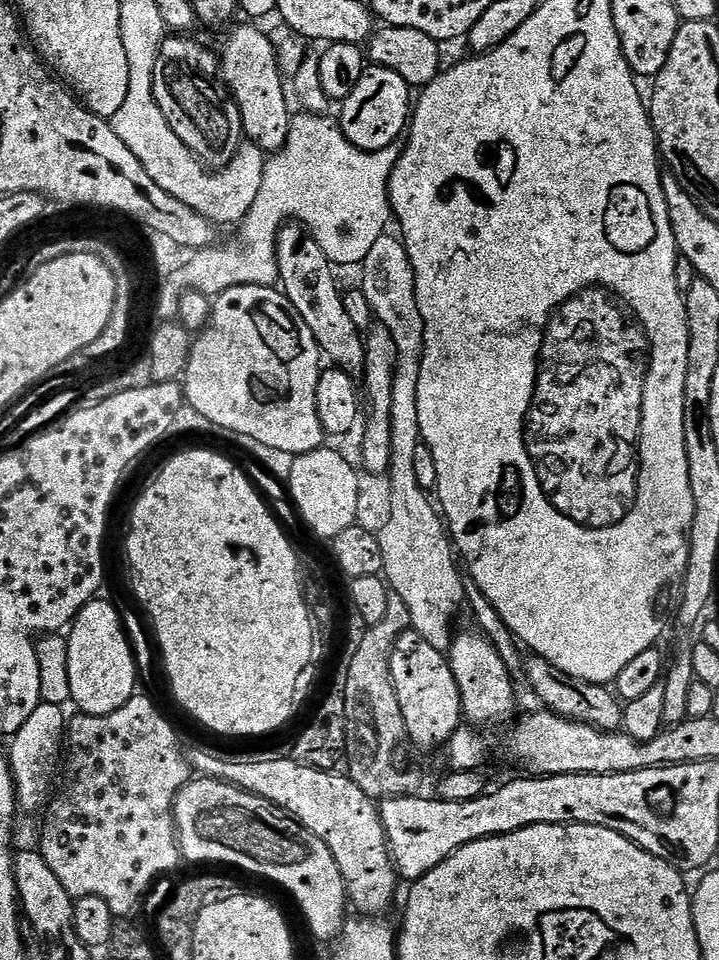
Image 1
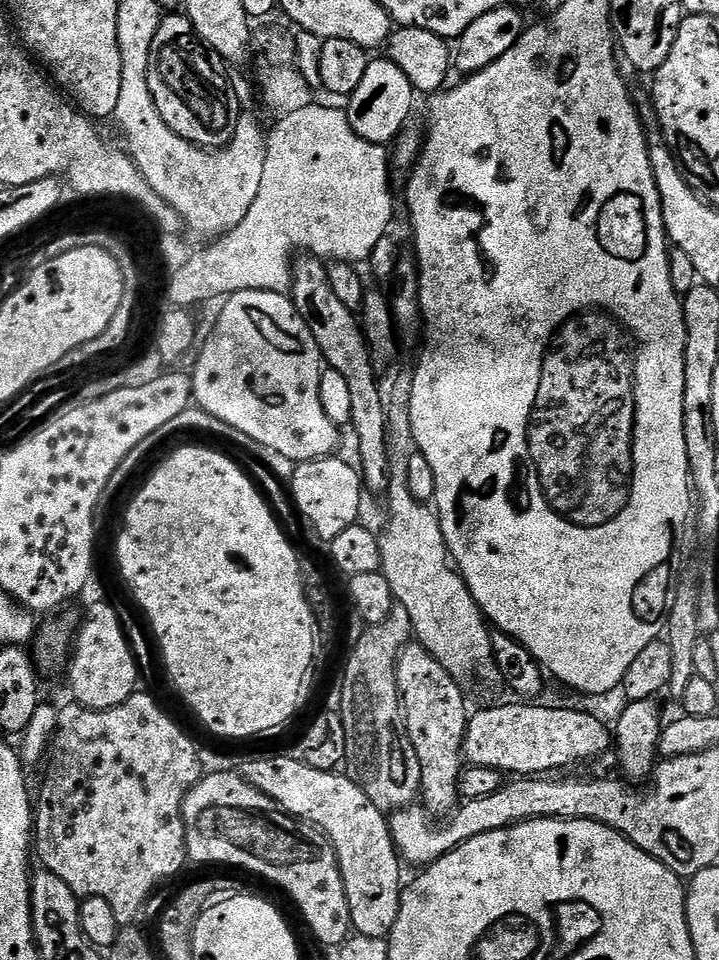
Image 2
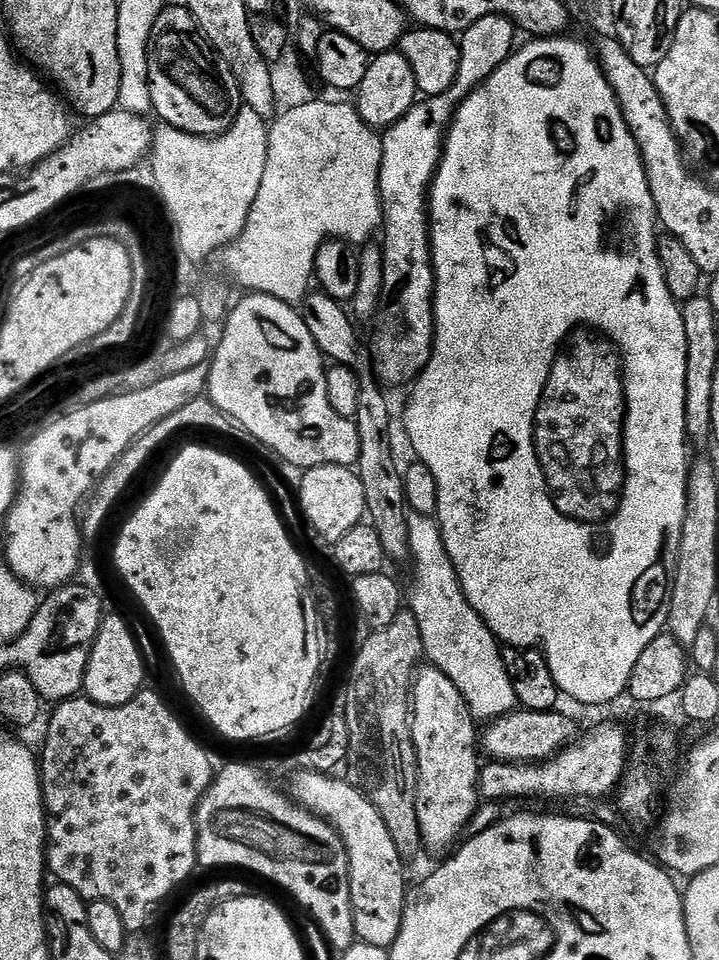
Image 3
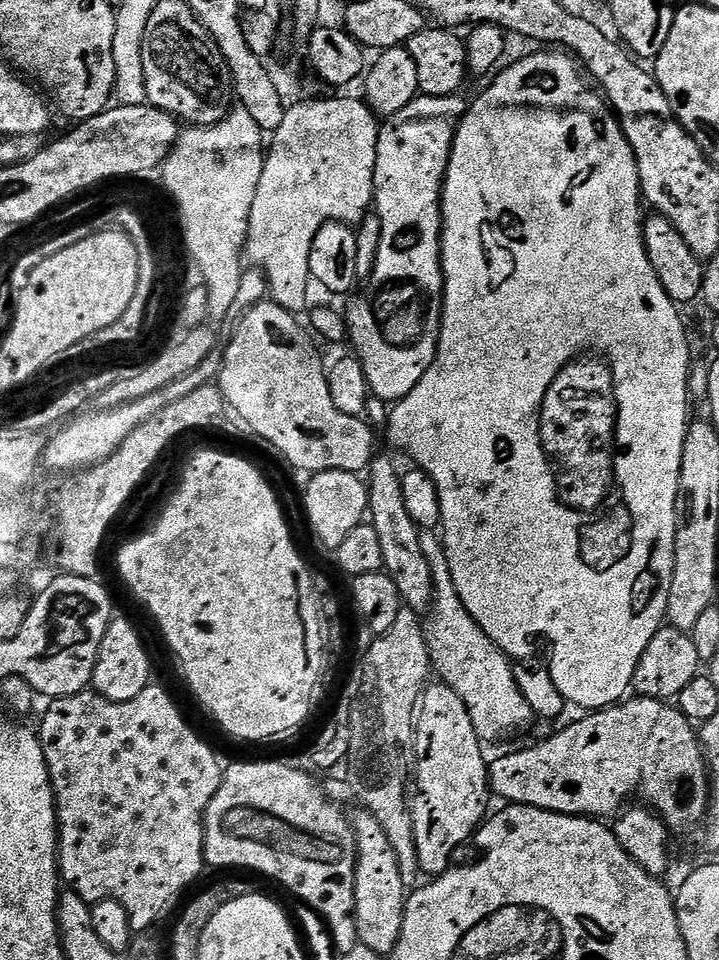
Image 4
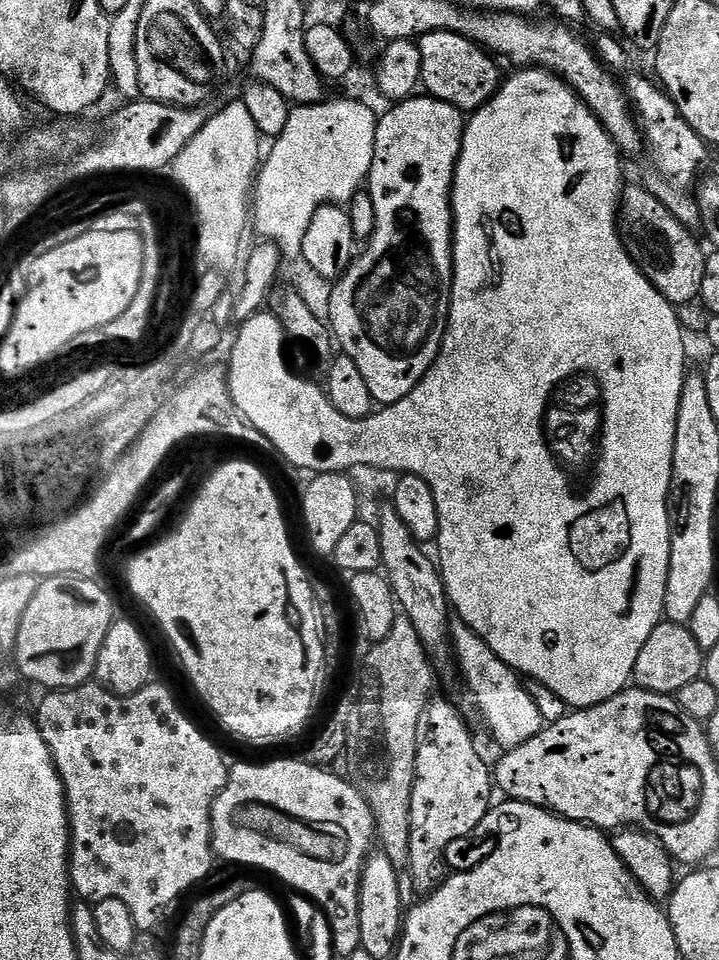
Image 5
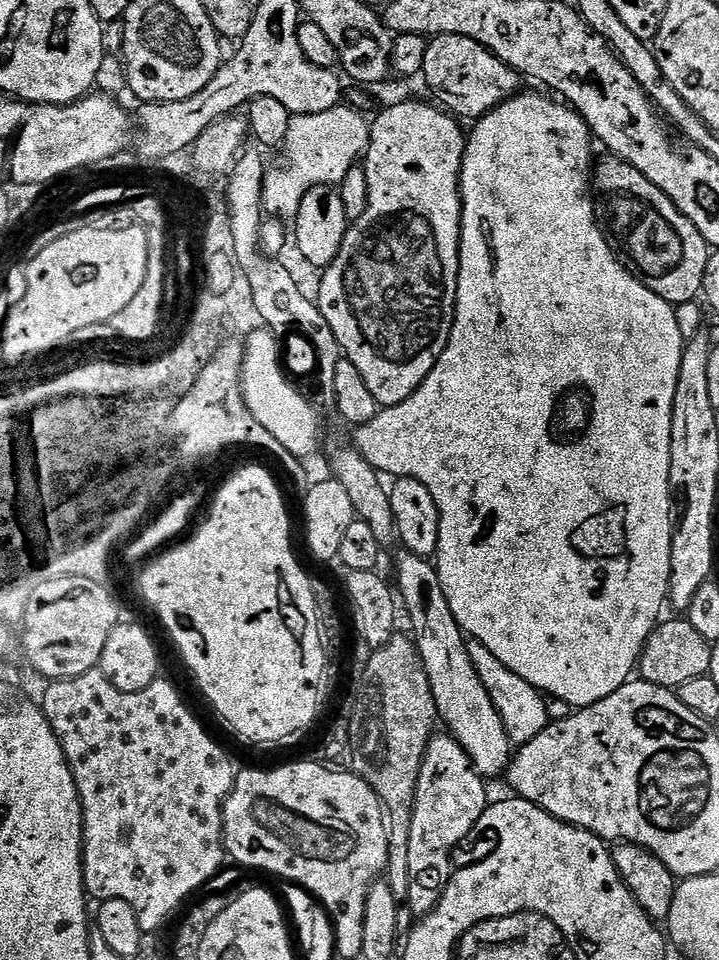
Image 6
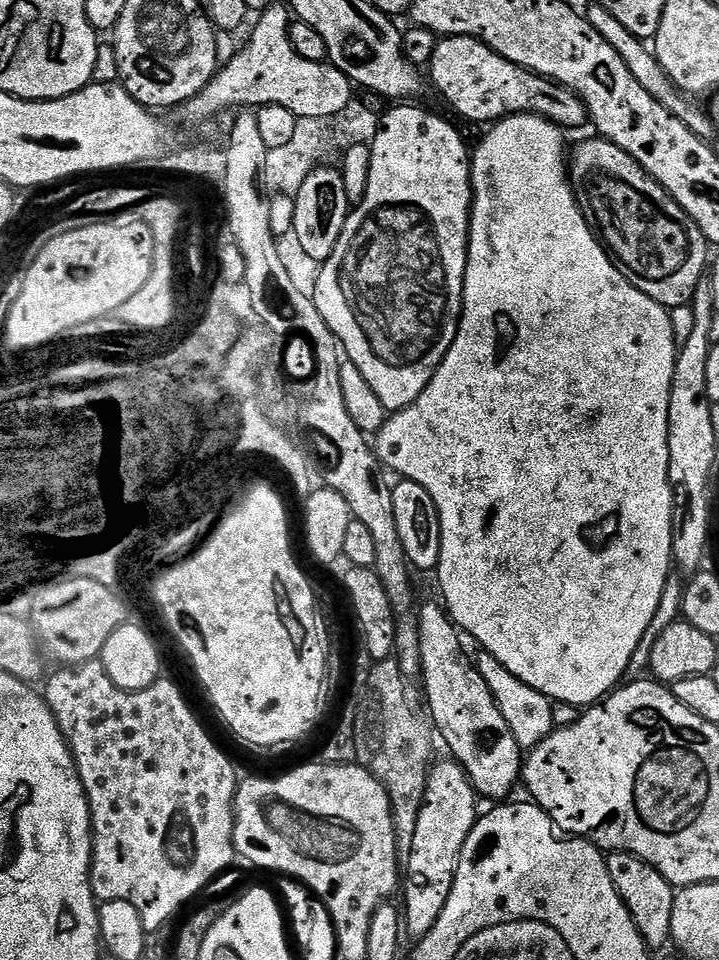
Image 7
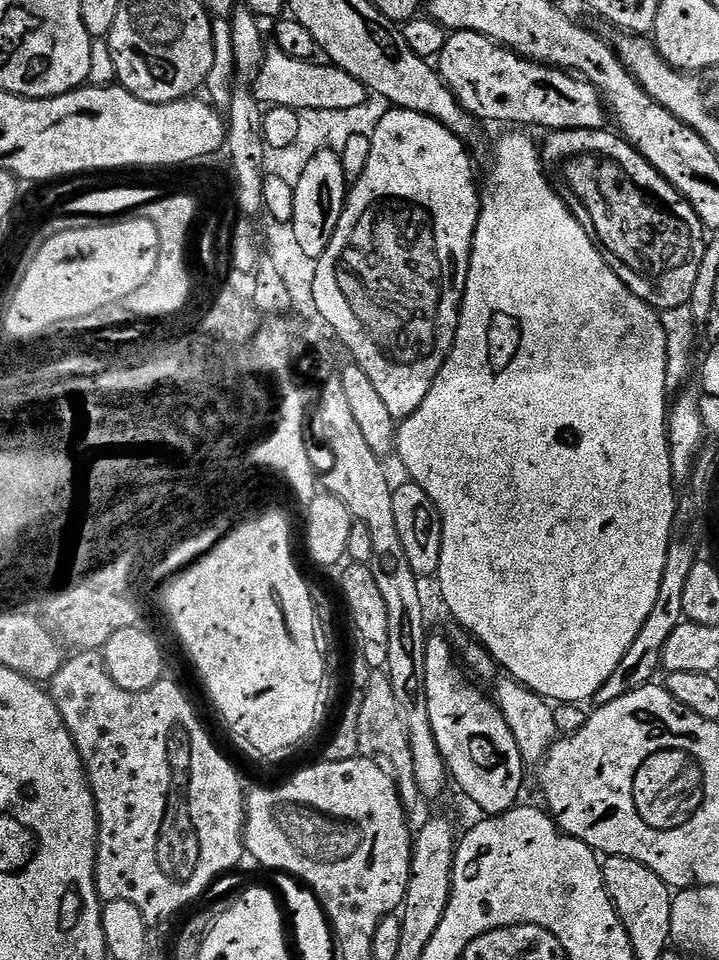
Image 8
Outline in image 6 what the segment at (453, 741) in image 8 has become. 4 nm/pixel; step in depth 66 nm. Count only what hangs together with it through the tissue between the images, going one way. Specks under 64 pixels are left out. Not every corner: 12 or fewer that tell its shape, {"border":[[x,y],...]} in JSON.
{"border":[[407,550],[394,584],[439,719],[481,776],[514,745],[436,565]]}

